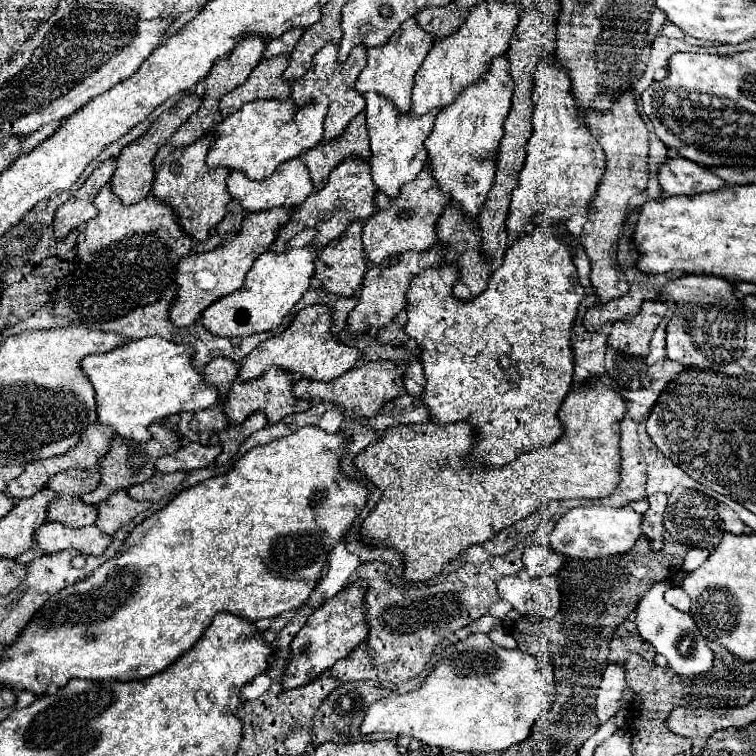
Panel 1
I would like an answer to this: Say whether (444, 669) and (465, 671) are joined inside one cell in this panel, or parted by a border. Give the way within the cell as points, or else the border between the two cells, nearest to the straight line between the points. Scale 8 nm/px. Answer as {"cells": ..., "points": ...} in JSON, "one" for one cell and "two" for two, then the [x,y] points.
{"cells":"one","points":[[454,670]]}

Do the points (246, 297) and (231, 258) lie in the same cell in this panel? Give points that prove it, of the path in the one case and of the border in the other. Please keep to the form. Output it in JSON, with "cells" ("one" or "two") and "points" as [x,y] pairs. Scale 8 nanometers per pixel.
{"cells":"two","points":[[208,308],[215,300],[220,300],[223,296],[228,296],[247,286],[247,277],[251,266],[253,266],[255,260],[261,254],[269,250]]}

